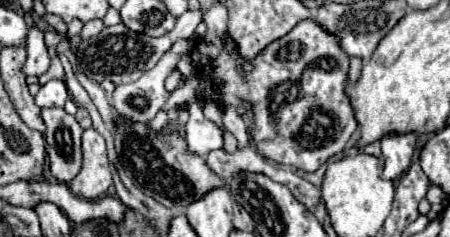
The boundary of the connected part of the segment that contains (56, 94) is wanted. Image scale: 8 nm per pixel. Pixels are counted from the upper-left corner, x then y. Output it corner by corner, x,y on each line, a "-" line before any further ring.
53,79
45,83
39,93
35,95
35,105
45,109
45,107
63,107
63,103
69,99
67,87
61,79

